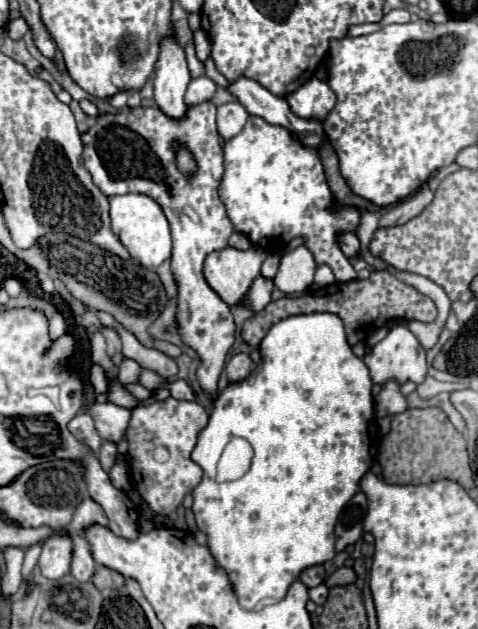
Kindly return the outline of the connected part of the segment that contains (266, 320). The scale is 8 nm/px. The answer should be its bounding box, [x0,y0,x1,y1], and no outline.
[242,271,436,347]

